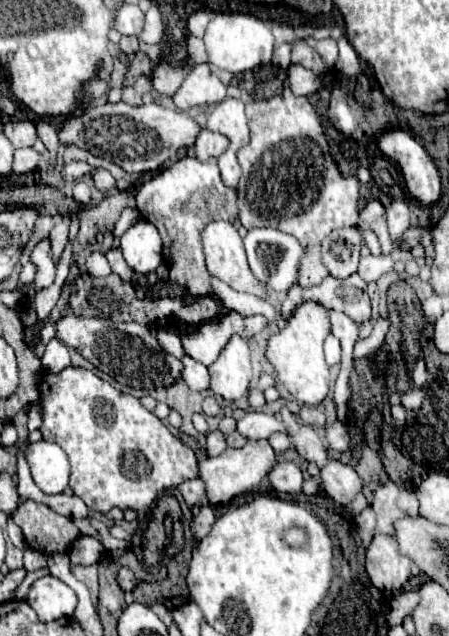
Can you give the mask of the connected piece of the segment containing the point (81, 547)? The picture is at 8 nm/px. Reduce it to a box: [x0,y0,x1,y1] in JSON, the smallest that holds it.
[69,536,103,566]

